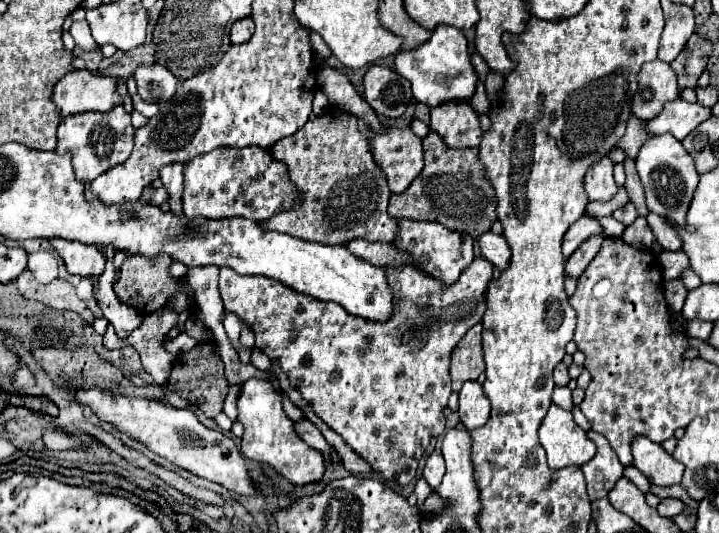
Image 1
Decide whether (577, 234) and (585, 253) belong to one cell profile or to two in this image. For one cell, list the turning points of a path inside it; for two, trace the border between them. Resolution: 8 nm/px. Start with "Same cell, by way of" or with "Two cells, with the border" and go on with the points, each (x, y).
Two cells, with the border (566, 261), (591, 236), (603, 235)

